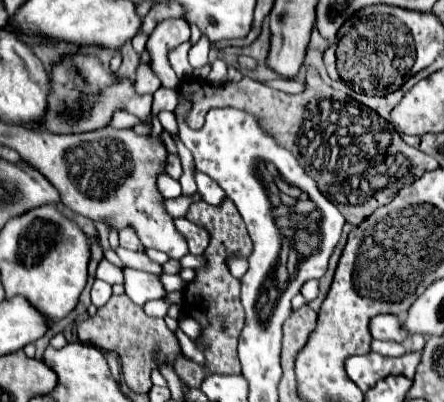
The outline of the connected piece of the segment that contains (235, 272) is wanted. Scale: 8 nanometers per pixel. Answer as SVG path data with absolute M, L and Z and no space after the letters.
M230 256L230 260L226 260L226 266L234 278L241 279L248 270L248 260L244 256Z

